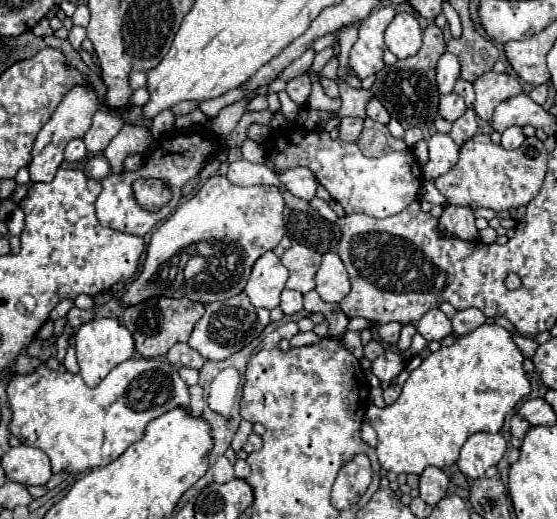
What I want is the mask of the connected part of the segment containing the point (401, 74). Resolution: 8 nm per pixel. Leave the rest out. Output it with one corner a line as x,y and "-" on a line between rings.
431,23
423,31
423,47
419,49
417,55
397,61
395,65
389,65
389,67
385,65
377,73
377,79
371,87
371,91
383,103
383,107
389,111
389,115
393,119
397,119
405,129
431,125
433,119
437,117
439,89
437,89
437,81
435,81
435,67
437,67
437,61
443,53
445,53
443,31
435,23

